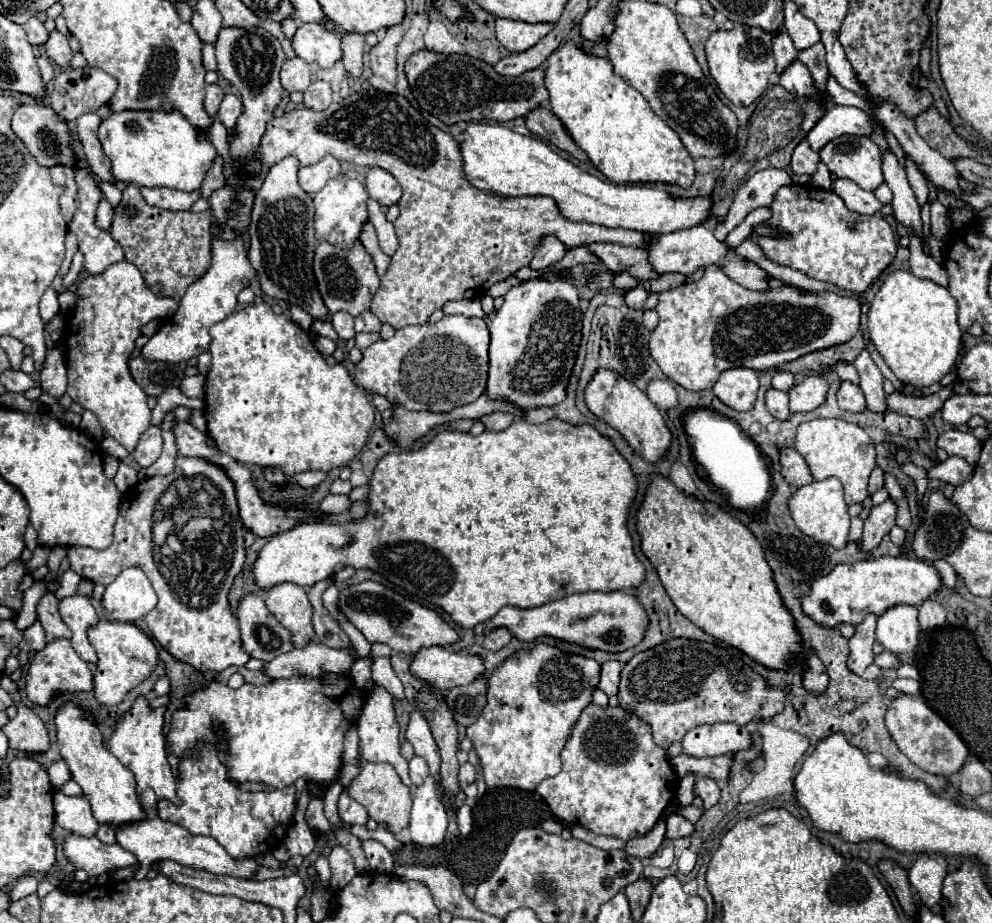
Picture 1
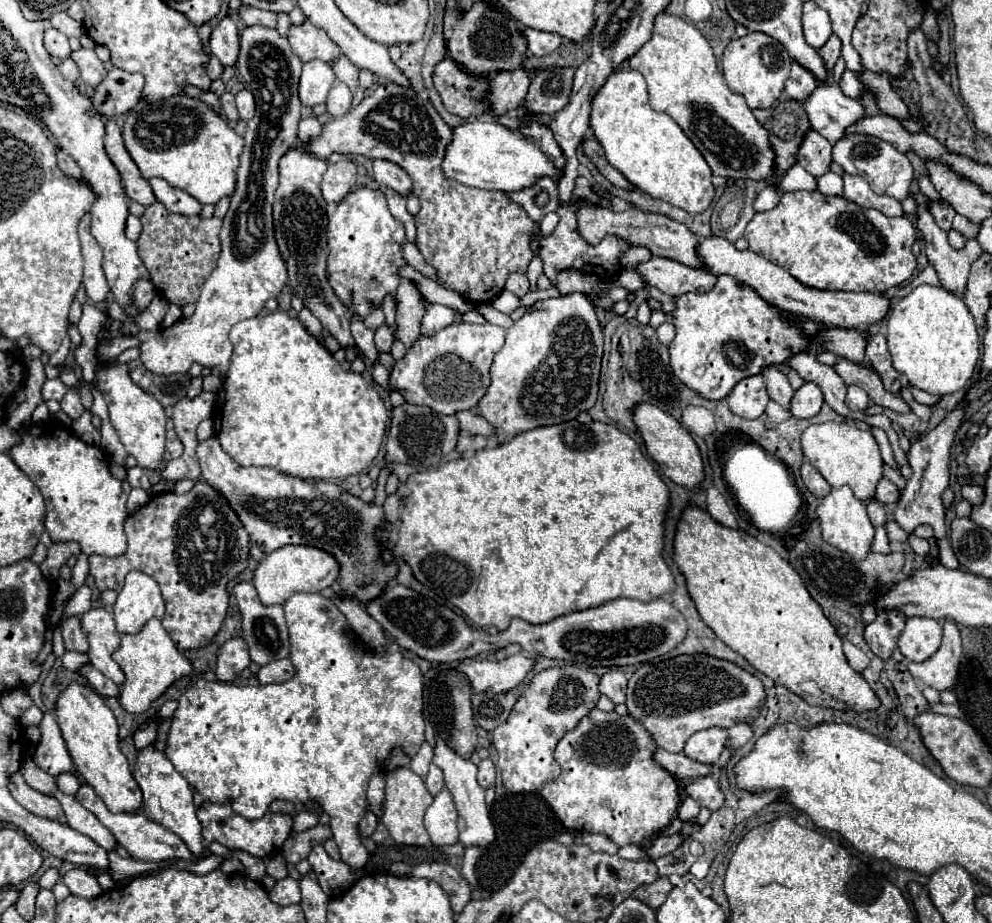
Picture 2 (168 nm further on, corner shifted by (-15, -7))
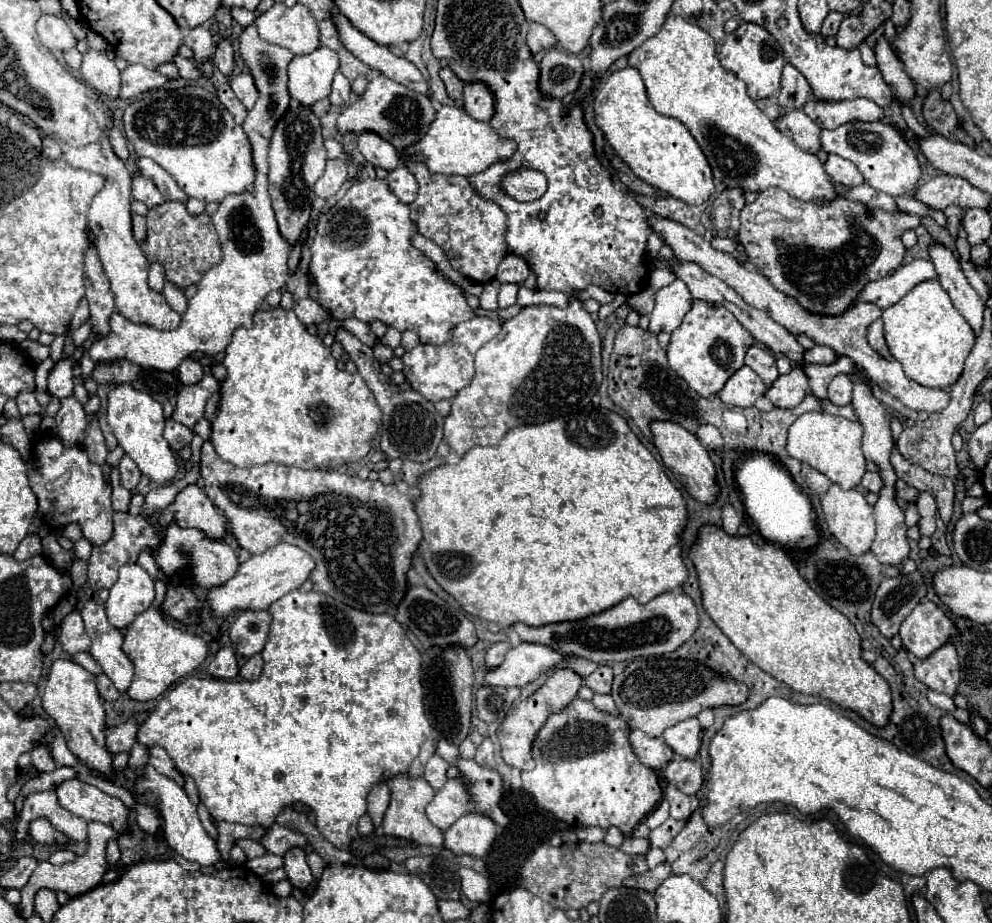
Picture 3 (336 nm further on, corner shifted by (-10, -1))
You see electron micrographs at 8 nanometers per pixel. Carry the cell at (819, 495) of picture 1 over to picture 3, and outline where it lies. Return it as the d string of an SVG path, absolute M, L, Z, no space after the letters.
M832 484L830 490L822 496L822 510L826 514L826 522L832 536L844 548L848 548L850 554L864 554L870 550L870 544L874 540L874 516L872 506L866 502L866 496L860 490L842 490L838 484Z

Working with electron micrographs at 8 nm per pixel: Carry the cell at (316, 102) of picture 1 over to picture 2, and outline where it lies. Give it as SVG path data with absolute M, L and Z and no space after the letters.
M337 82L337 84L329 90L325 106L327 106L327 112L329 112L333 118L343 116L343 114L351 108L351 92L349 92L347 84Z

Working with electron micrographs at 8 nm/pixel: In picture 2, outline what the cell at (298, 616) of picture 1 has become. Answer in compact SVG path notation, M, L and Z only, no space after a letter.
M297 592L285 602L283 608L285 608L285 620L287 620L287 626L289 626L289 638L291 638L291 656L289 658L293 660L293 666L297 668L295 678L287 680L285 684L269 684L269 686L237 686L237 684L225 684L225 682L197 680L179 698L179 708L177 708L177 712L173 716L173 724L171 724L171 730L169 730L169 740L167 740L165 754L173 762L177 772L183 774L187 778L187 782L191 786L195 786L205 800L231 802L233 812L241 814L241 816L245 816L249 820L261 818L267 812L269 804L273 800L277 800L277 798L291 800L291 802L317 800L323 806L323 810L331 816L331 830L333 830L333 838L335 838L335 842L339 846L341 860L353 872L359 872L369 860L369 852L361 844L359 832L357 832L357 824L359 824L359 820L365 814L365 794L367 794L369 778L371 778L371 774L375 770L385 770L385 762L389 758L389 752L395 746L403 746L403 750L409 756L415 756L419 744L425 740L425 736L423 736L425 726L423 726L423 716L421 716L421 710L423 710L423 678L421 678L419 666L413 664L411 660L403 658L401 656L401 648L393 640L391 640L389 650L387 650L385 656L377 656L375 652L365 652L365 648L359 642L355 644L347 636L349 624L345 620L345 616L337 610L337 606L329 598L323 598L319 594L309 594L309 592Z

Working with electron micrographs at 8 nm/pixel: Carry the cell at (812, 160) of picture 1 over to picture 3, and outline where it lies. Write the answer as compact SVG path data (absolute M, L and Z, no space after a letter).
M792 110L780 116L774 124L780 132L792 138L802 150L812 154L820 150L820 128L804 110Z

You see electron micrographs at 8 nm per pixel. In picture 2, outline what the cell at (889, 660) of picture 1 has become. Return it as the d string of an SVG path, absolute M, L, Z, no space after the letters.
M953 620L943 622L943 640L939 650L925 660L923 664L909 662L907 668L913 678L921 678L925 686L931 686L935 690L951 690L955 688L957 670L963 658L961 650L961 634Z

